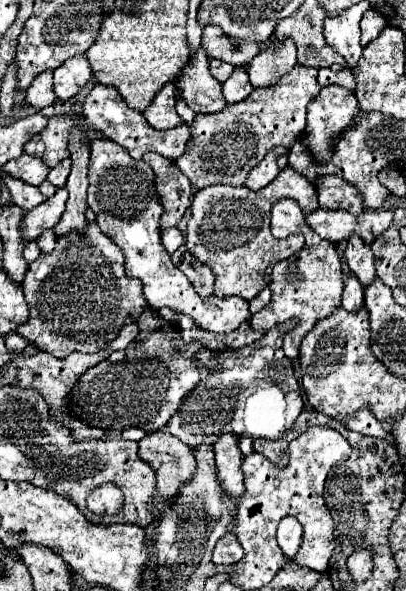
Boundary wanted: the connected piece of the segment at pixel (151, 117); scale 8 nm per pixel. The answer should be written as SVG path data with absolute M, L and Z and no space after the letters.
M167 83L153 99L153 103L145 109L145 119L153 129L165 131L177 125L183 125L181 117L175 111L175 85Z

